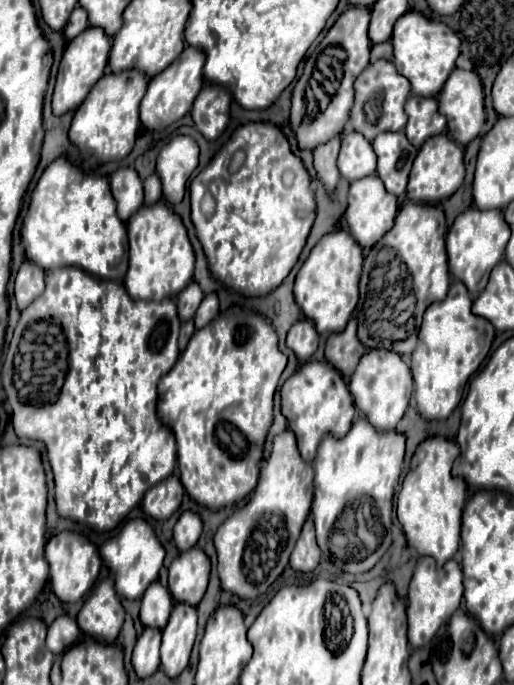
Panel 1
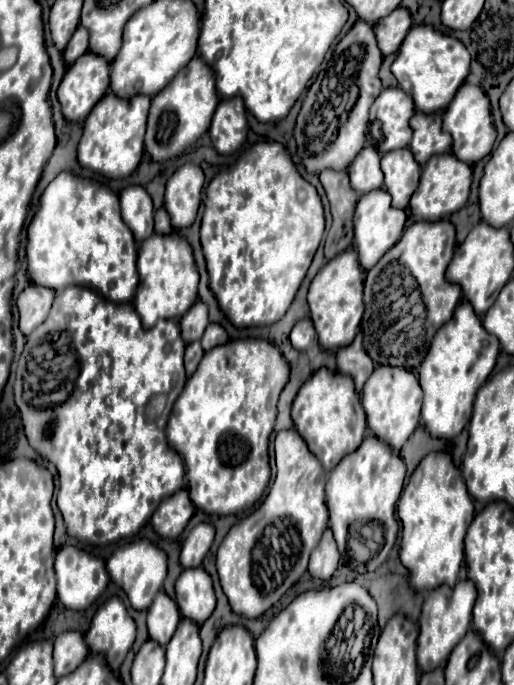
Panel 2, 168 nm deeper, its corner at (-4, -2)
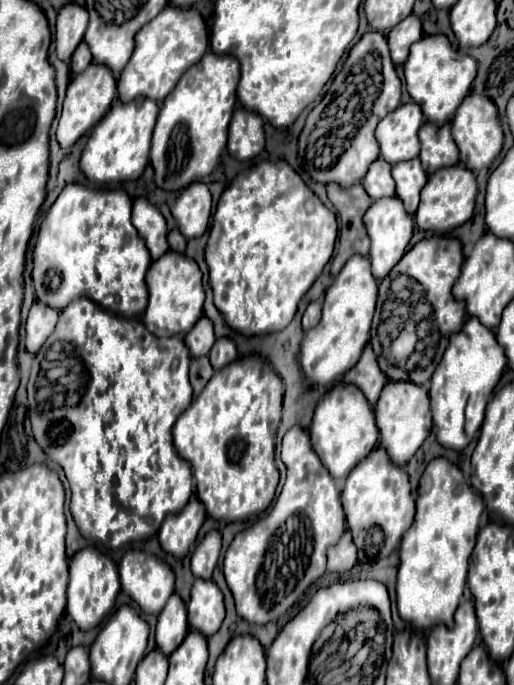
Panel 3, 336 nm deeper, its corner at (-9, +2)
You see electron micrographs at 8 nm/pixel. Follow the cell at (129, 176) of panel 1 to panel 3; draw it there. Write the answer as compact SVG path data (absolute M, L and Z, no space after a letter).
M135 198L133 200L133 224L139 232L139 236L145 240L147 250L151 252L151 258L157 260L161 254L169 250L167 244L167 224L163 214L157 210L155 204L151 204L147 198Z

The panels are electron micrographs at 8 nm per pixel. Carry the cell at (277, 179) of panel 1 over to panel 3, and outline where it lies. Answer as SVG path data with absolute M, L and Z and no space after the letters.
M261 160L249 170L237 174L219 198L205 248L215 306L223 312L225 322L245 336L283 330L295 316L303 294L329 262L335 238L335 214L323 206L319 196L307 188L301 176L285 160Z

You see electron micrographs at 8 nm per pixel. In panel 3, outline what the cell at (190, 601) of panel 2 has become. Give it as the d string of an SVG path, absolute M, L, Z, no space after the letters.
M197 578L193 582L187 612L189 612L189 626L199 630L203 636L211 636L219 630L225 618L225 608L223 608L223 594L213 580Z

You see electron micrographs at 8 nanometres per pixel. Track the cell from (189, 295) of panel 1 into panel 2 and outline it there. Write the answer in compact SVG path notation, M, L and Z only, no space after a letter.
M196 302L192 306L192 312L188 312L188 316L184 316L184 320L180 320L180 332L186 344L200 340L204 330L208 326L208 308L204 302Z

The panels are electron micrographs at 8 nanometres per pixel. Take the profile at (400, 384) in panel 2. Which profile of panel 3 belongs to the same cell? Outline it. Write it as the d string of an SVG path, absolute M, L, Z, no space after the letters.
M389 380L375 404L375 422L381 434L379 442L381 446L385 446L391 462L397 466L405 466L431 430L431 410L429 410L427 388L417 386L411 380Z

